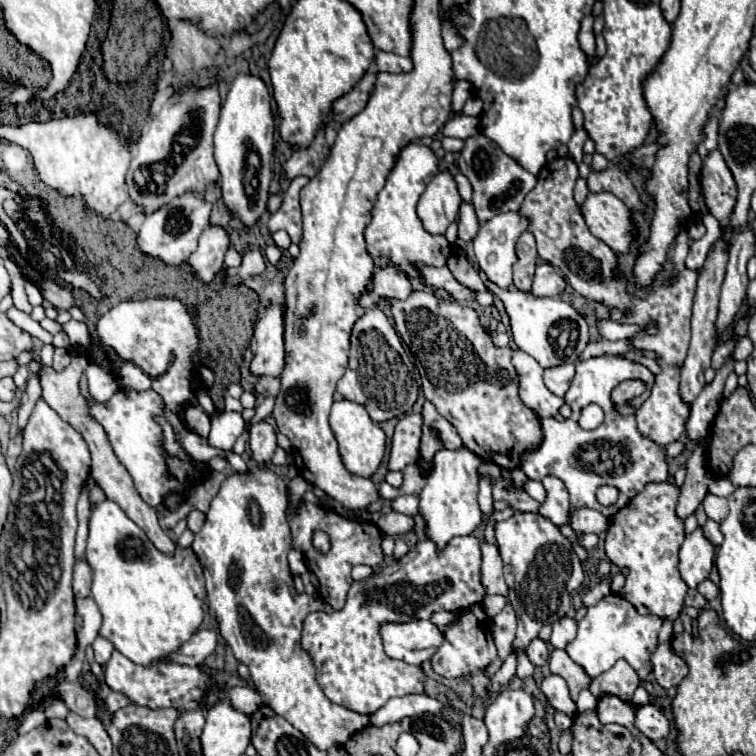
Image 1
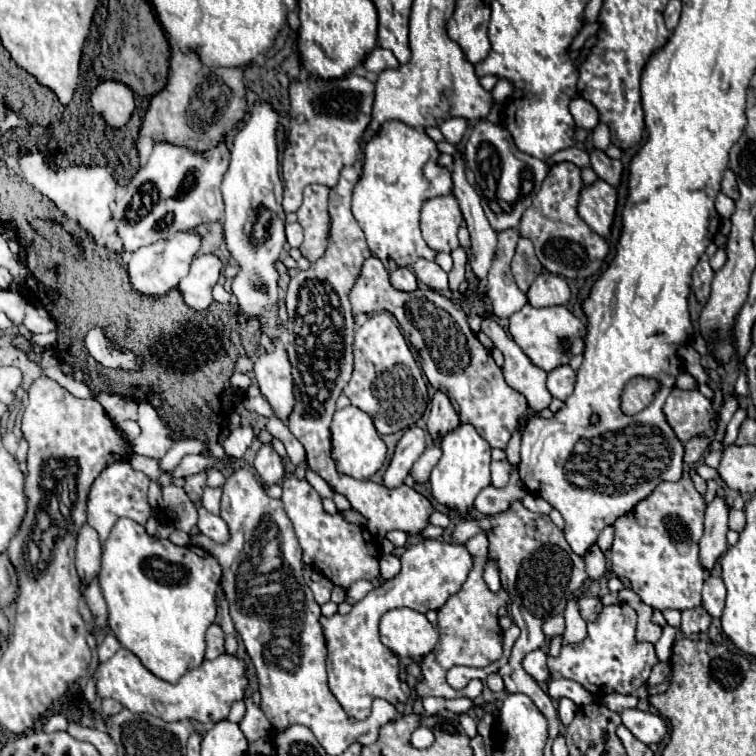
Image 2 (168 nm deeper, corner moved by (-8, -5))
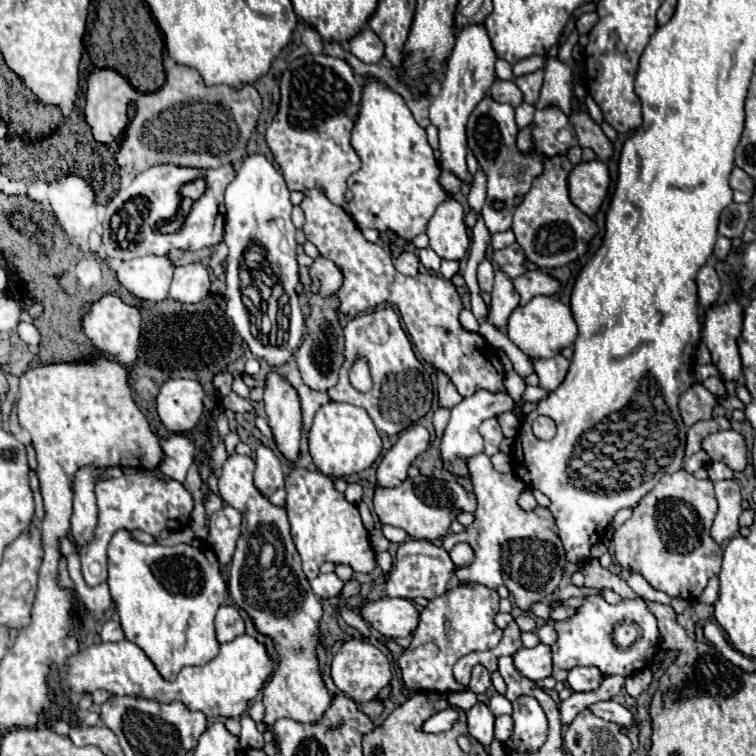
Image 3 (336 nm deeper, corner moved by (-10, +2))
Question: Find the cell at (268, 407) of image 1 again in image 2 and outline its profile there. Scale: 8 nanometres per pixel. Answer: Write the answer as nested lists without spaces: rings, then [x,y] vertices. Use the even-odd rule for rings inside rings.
[[[240,427],[240,429],[234,429],[226,441],[224,441],[224,451],[232,457],[238,457],[242,459],[242,455],[246,453],[246,449],[252,445],[254,441],[254,431],[250,427]]]

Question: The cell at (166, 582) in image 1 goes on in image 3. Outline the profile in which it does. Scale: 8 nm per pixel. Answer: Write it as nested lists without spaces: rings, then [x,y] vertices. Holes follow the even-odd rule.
[[[122,528],[108,544],[108,586],[112,600],[116,602],[116,614],[126,638],[144,650],[162,678],[176,680],[184,666],[204,666],[218,654],[220,646],[216,642],[214,616],[226,598],[226,584],[222,580],[216,554],[206,542],[198,540],[196,546],[142,544],[132,538],[132,532]]]

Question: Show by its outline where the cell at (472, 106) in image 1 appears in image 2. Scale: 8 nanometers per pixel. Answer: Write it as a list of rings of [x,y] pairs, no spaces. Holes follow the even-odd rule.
[[[500,79],[500,81],[496,83],[496,87],[492,89],[492,95],[494,95],[494,103],[504,103],[504,101],[510,97],[512,89],[514,89],[512,81],[508,81],[508,79]]]

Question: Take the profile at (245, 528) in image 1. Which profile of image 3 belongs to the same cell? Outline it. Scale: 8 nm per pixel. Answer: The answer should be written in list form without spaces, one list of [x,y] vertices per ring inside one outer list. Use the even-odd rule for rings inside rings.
[[[232,454],[224,462],[222,474],[218,478],[222,500],[242,514],[242,534],[236,544],[236,556],[230,564],[228,592],[234,604],[250,616],[256,630],[272,638],[274,652],[280,660],[262,690],[262,702],[266,706],[264,722],[274,724],[280,718],[292,718],[316,724],[318,720],[322,720],[324,712],[332,706],[334,700],[322,680],[316,656],[316,648],[320,644],[318,626],[322,620],[322,604],[312,592],[308,578],[304,576],[300,554],[296,552],[290,536],[286,510],[262,496],[260,490],[254,486],[252,476],[254,460],[250,456]],[[266,542],[276,548],[276,556],[270,568],[260,568],[258,554]],[[292,606],[296,606],[294,614]]]

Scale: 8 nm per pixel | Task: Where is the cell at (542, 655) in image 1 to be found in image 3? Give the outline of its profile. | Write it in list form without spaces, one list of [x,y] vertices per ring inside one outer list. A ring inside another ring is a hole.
[[[538,644],[534,648],[520,648],[514,656],[514,664],[520,670],[522,676],[540,682],[552,674],[552,656],[550,656],[550,646]]]

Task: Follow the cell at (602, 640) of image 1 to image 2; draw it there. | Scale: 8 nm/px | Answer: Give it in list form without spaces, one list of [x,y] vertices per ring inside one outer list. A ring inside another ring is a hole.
[[[628,603],[604,607],[596,621],[588,623],[584,641],[564,645],[558,657],[548,657],[548,669],[566,679],[582,683],[590,693],[602,697],[606,693],[632,693],[646,683],[650,669],[658,663],[652,643],[636,643],[636,611]]]

